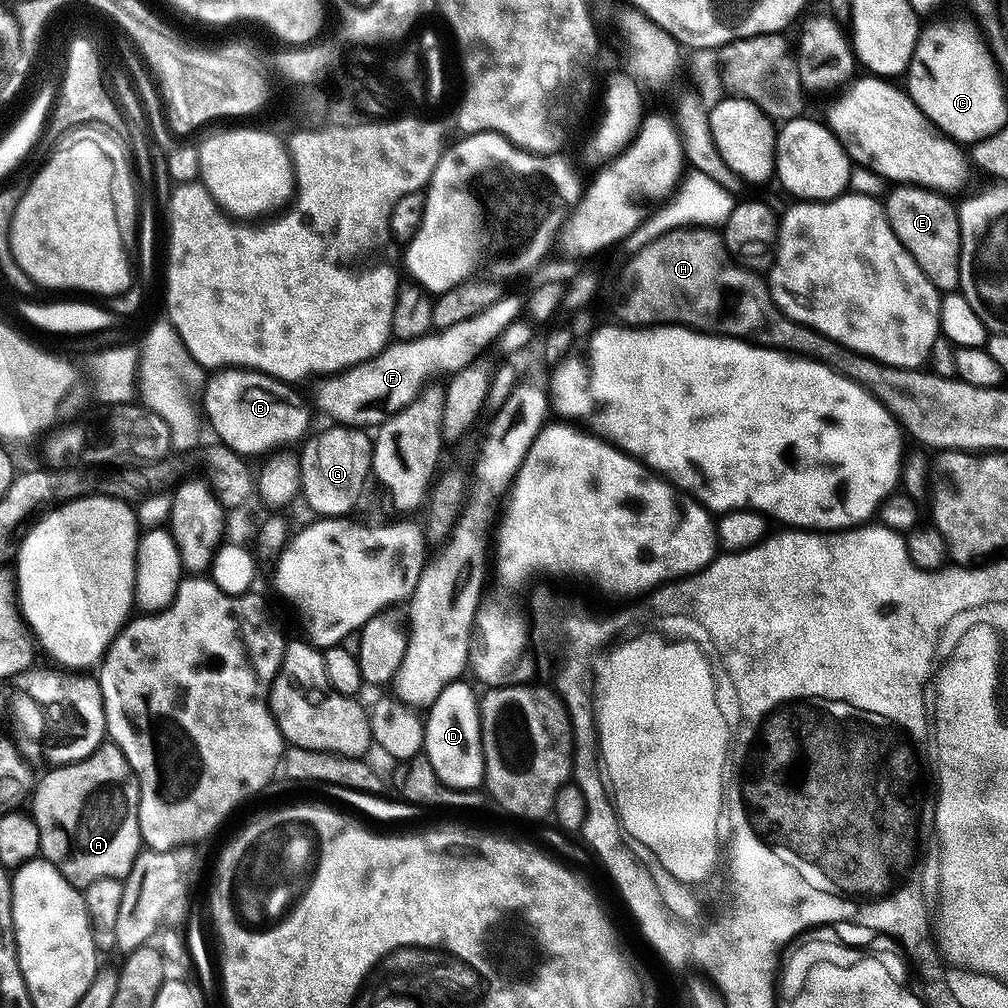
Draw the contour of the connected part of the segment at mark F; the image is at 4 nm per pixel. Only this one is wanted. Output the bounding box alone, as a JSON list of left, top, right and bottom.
[316,294,523,429]

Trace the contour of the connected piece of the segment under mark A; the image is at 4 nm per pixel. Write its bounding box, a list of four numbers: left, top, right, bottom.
[30,742,142,890]

